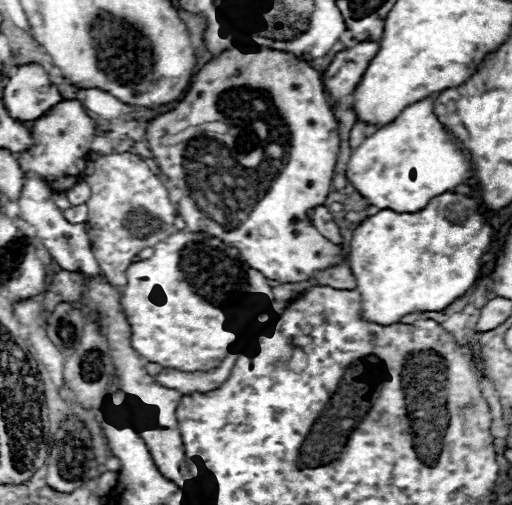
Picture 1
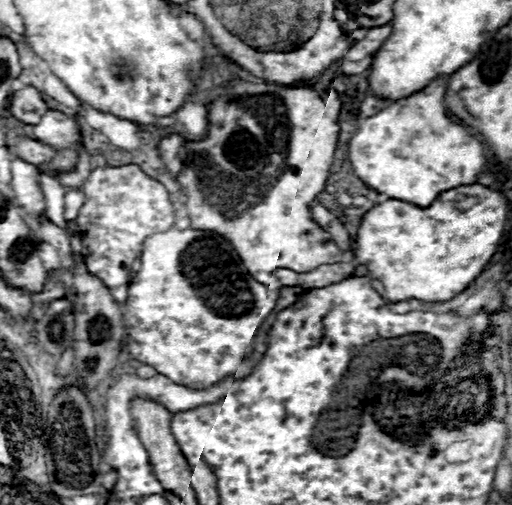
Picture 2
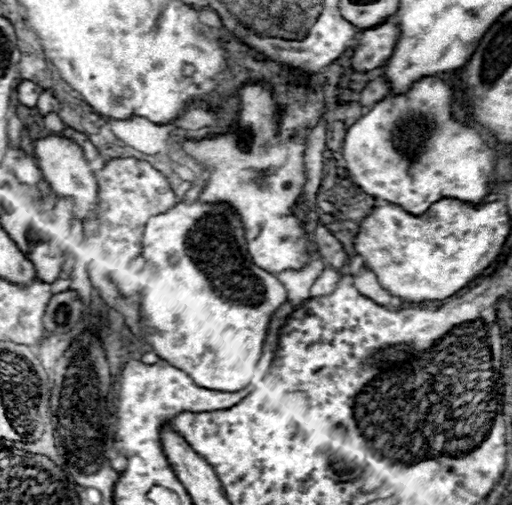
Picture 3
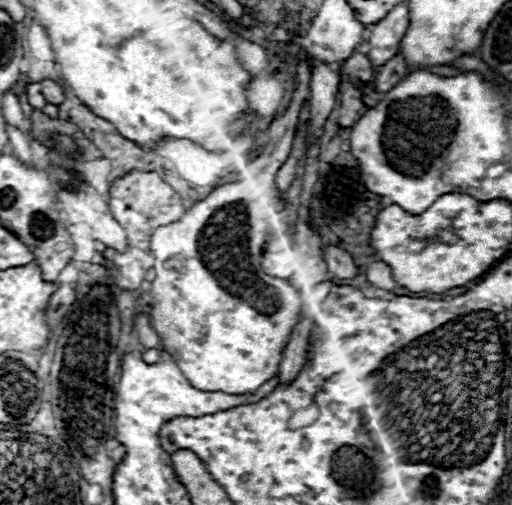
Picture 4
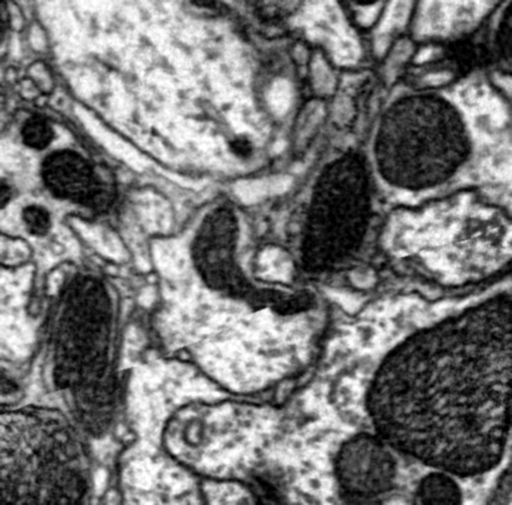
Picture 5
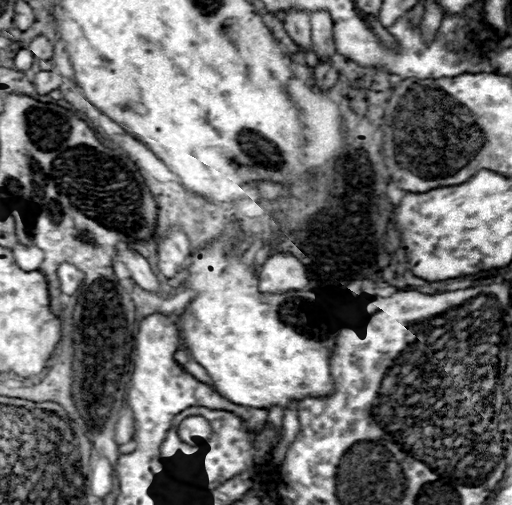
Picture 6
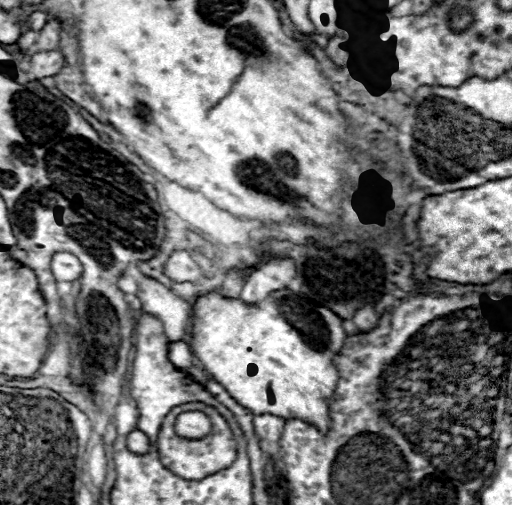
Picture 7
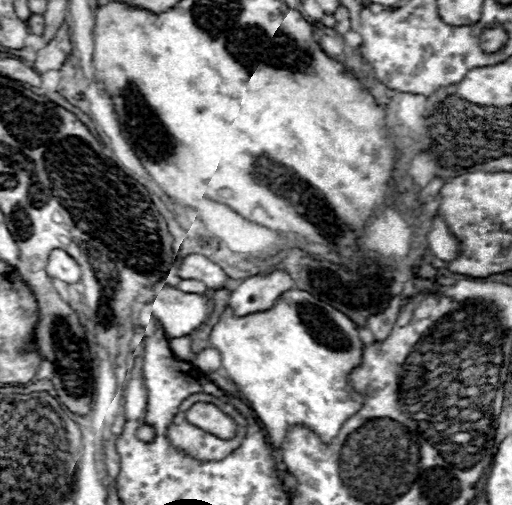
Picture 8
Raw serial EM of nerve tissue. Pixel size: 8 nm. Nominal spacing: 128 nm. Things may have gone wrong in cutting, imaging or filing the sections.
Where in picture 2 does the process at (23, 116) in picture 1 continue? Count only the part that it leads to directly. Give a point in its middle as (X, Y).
(26, 105)

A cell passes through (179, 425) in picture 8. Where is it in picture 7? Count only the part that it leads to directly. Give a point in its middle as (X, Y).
(194, 460)

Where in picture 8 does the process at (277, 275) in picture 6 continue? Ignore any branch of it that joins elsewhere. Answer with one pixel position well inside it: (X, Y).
(259, 293)

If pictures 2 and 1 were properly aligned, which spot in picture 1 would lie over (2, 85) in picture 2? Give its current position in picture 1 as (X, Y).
(6, 76)

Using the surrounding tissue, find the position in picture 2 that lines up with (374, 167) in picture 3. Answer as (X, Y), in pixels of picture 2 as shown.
(382, 161)

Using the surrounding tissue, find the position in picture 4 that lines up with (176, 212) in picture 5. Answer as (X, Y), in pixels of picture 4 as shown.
(186, 212)

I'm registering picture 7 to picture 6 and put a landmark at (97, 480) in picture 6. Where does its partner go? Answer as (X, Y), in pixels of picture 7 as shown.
(91, 475)

